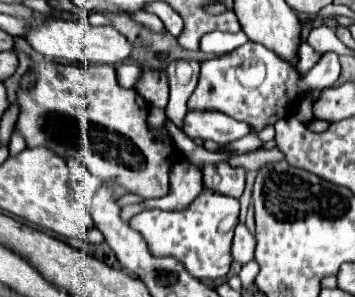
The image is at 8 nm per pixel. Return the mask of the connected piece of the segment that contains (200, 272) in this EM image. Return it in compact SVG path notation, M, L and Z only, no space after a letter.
M201 186L199 196L185 210L143 210L129 220L129 226L145 238L153 256L171 256L199 280L223 278L231 266L231 240L233 228L239 218L239 200L219 194L209 186Z

